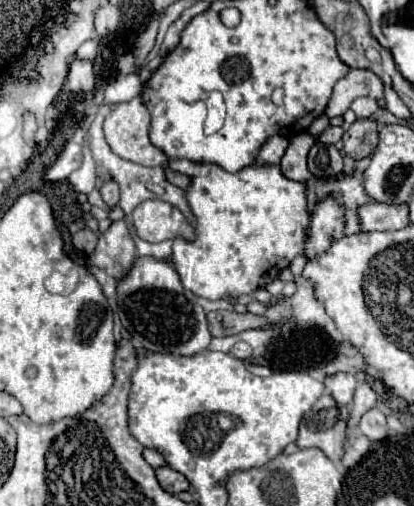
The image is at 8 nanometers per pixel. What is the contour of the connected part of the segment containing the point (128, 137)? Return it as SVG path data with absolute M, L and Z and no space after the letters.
M141 97L119 103L105 119L105 139L111 151L139 165L163 165L167 157L149 141L149 111Z

